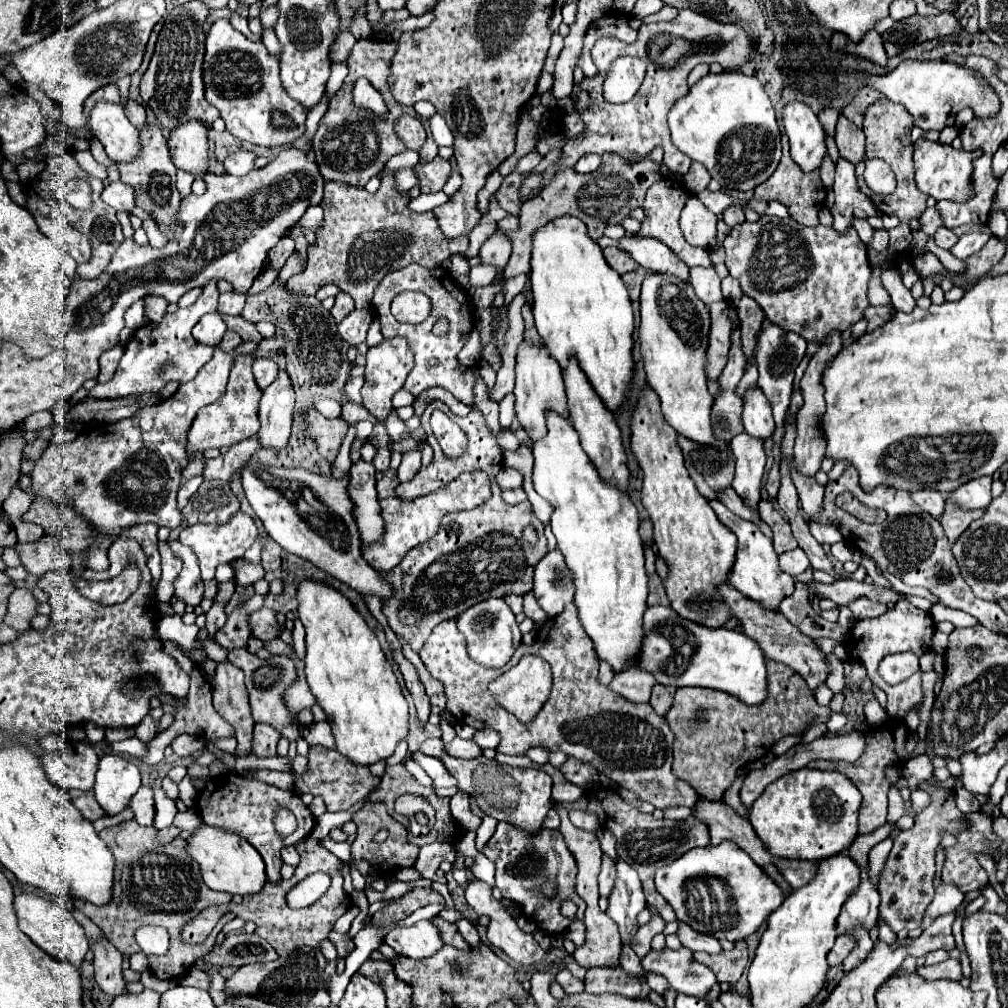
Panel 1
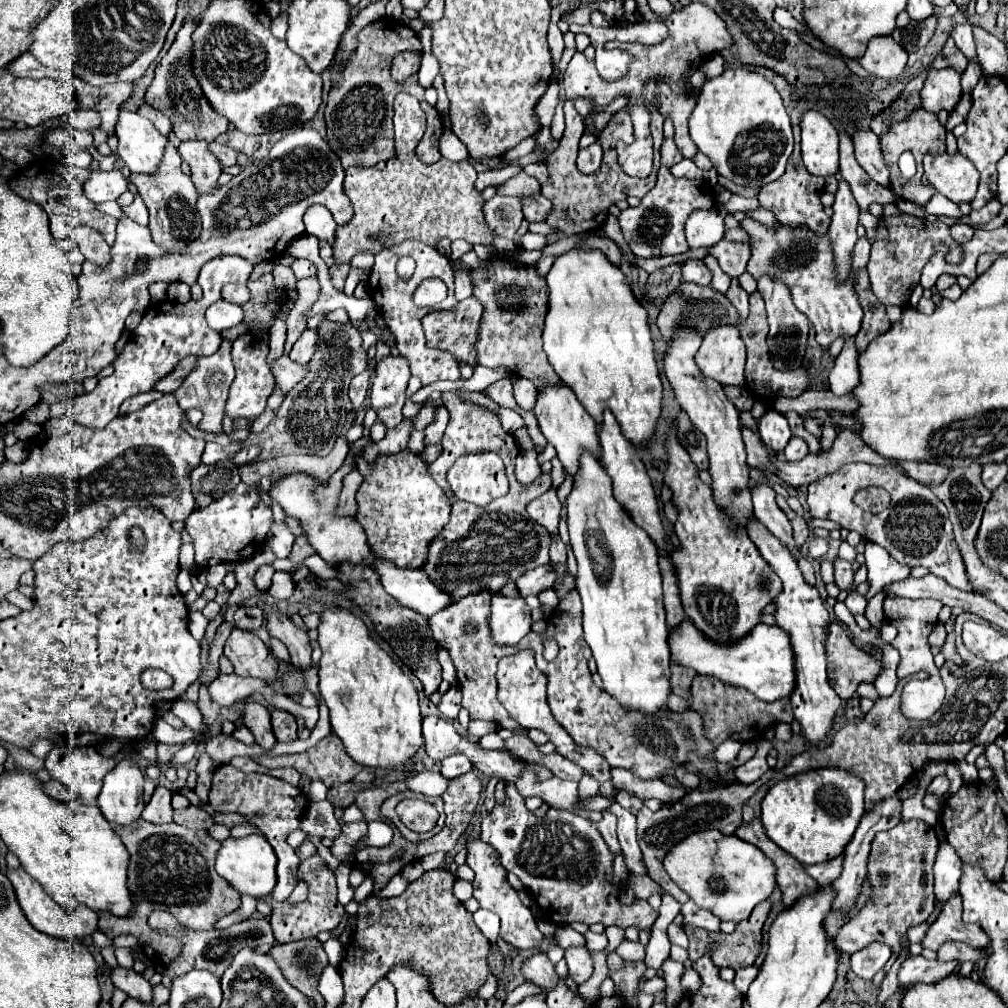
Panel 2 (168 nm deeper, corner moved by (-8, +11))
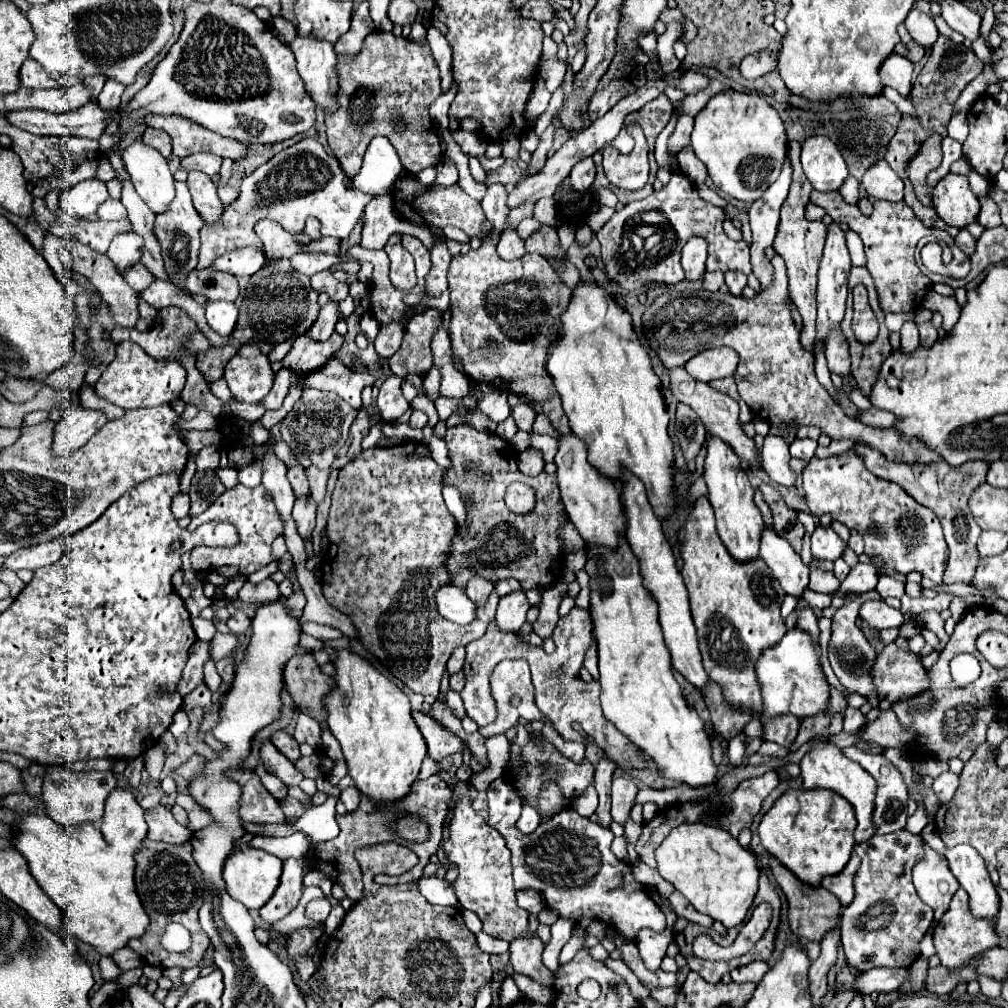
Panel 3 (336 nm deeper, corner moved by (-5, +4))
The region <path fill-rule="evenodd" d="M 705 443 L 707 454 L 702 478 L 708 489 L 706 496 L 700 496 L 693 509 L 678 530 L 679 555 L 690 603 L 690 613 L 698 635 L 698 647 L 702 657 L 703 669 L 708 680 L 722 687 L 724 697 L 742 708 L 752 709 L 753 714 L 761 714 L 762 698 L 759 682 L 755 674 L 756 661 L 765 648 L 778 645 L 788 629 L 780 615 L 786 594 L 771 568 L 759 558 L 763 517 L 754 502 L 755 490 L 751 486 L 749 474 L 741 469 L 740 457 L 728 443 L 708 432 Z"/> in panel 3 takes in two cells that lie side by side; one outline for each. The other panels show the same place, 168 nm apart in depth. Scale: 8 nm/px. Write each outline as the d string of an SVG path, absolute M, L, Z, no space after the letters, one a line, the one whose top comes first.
M708 432L705 443L707 457L704 459L705 470L702 478L708 489L706 497L713 506L716 530L721 542L737 561L759 558L760 539L765 522L759 508L755 505L755 490L751 486L749 474L741 469L741 461L737 453L734 453L733 448L720 437Z
M706 496L698 497L692 508L687 521L678 530L680 545L678 557L683 559L683 569L680 573L688 592L690 613L698 635L703 669L707 673L708 680L722 687L724 697L731 704L752 709L753 714L759 715L762 711L762 698L755 674L756 661L763 649L778 645L788 630L780 615L786 594L763 559L737 561L729 554L729 550L717 533L713 506Z

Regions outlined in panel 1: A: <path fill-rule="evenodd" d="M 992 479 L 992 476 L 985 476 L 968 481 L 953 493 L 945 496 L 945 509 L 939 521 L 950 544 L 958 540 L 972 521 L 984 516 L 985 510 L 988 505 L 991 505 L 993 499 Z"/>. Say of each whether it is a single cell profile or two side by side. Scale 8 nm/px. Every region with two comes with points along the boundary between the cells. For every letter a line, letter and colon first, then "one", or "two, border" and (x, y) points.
A: two, border (945, 503), (949, 502), (965, 509), (982, 508), (984, 510)

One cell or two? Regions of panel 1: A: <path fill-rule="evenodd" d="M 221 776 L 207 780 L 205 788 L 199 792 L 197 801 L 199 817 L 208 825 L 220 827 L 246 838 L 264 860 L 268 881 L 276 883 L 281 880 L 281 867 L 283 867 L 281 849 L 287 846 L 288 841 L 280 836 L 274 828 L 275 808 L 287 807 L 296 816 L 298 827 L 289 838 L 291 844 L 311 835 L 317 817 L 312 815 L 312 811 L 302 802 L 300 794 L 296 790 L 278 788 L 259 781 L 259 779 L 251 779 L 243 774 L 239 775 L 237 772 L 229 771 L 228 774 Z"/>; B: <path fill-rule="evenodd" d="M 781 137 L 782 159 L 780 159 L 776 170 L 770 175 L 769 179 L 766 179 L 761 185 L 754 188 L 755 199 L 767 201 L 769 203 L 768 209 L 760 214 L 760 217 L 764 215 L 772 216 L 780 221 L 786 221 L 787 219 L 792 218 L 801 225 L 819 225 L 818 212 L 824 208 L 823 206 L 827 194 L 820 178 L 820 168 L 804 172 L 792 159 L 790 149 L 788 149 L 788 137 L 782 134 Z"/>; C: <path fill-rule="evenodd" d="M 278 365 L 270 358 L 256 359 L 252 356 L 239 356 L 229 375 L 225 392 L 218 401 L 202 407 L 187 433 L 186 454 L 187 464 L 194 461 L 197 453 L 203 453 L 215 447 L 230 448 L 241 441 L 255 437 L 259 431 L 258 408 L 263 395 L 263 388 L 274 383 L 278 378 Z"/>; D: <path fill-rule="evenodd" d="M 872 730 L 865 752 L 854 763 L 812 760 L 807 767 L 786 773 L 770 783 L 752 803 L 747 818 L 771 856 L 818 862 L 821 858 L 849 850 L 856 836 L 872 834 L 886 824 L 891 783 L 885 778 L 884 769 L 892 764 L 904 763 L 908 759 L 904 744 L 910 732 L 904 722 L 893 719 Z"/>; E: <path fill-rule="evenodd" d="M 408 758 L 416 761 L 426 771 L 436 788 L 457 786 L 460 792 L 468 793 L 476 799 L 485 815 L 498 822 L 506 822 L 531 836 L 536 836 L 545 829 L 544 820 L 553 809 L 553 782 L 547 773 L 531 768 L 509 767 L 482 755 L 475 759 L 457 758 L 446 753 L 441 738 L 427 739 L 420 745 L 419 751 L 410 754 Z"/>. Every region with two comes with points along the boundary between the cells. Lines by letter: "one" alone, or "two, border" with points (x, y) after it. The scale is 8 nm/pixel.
A: one
B: two, border (767, 201), (776, 199), (781, 202), (787, 208), (791, 217)
C: two, border (254, 358), (251, 364), (251, 372), (255, 383), (261, 389)
D: two, border (807, 767), (842, 772), (857, 788), (862, 798), (857, 810), (856, 832), (858, 835)
E: two, border (419, 750), (436, 756), (449, 770), (457, 785)

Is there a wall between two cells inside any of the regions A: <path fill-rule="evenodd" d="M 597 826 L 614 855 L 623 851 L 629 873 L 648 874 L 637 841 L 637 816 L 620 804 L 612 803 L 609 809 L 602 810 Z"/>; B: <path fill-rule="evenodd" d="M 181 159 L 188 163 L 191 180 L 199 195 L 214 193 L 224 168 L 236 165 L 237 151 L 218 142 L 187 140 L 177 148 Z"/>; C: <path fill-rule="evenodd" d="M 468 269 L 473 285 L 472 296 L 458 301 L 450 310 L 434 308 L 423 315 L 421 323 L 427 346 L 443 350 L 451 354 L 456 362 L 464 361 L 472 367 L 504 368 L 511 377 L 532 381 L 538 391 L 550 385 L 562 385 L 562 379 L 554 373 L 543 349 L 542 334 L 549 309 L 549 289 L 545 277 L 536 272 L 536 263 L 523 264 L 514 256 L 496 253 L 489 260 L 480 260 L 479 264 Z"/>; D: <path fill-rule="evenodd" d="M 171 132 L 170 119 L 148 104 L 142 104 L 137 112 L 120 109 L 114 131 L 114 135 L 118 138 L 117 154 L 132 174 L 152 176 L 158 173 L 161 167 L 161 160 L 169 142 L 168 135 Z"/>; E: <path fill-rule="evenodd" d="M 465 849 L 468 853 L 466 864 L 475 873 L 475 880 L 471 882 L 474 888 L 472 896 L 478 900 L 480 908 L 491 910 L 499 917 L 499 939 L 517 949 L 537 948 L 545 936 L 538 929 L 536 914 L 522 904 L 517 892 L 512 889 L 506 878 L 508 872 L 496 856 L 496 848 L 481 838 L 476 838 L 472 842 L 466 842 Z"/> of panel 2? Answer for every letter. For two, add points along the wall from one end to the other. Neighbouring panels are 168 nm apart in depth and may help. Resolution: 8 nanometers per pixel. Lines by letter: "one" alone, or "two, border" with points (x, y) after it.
A: two, border (609, 808), (616, 818), (616, 836), (621, 850)
B: two, border (209, 143), (208, 150), (223, 168)
C: two, border (472, 294), (482, 309), (474, 339), (474, 352), (479, 364)
D: two, border (136, 113), (142, 115), (167, 137)
E: one

